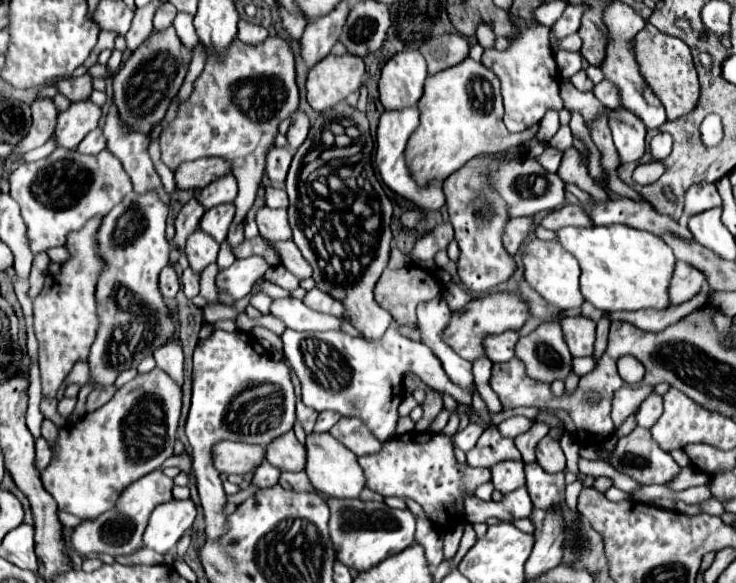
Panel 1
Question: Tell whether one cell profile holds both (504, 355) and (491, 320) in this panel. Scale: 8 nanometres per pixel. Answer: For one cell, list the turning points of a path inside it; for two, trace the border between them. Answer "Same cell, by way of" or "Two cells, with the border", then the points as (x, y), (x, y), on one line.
Two cells, with the border (485, 358), (485, 353), (483, 350), (484, 337), (487, 337), (488, 335), (499, 335), (511, 330), (518, 332)

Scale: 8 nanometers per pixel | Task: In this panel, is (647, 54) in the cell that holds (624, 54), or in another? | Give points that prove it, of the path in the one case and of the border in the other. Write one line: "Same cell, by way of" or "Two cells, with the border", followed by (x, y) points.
Two cells, with the border (646, 26), (636, 35), (635, 54), (644, 81), (649, 85), (649, 88), (652, 88), (652, 91), (654, 91), (665, 107), (667, 120)

